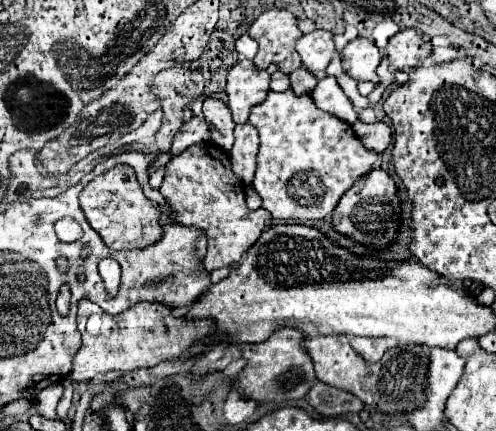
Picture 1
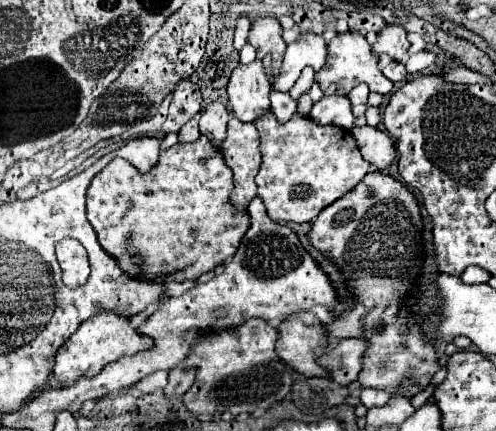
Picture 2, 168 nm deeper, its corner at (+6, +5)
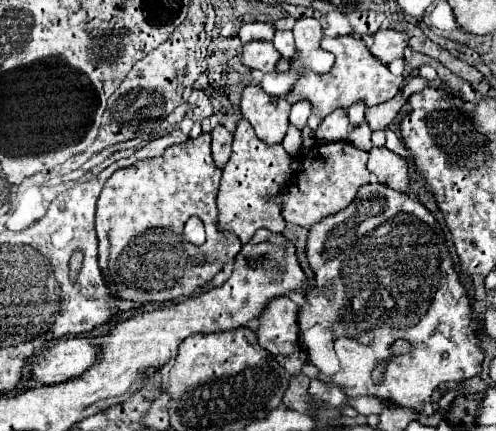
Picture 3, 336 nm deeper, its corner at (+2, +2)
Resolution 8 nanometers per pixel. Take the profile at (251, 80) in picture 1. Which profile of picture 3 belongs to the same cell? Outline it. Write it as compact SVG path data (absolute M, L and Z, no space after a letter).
M248 86L242 94L242 116L252 124L256 136L266 144L280 144L288 130L288 116L290 116L290 104L284 98L266 96L258 86Z

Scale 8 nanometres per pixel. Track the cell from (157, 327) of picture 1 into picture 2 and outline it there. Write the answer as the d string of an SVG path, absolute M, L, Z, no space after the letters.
M96 313L88 321L84 321L76 333L62 345L56 353L56 365L54 365L54 377L60 383L74 383L82 377L94 377L98 375L108 363L118 361L124 355L136 355L140 351L146 351L154 345L150 337L144 337L132 327L128 317L116 315L116 313Z

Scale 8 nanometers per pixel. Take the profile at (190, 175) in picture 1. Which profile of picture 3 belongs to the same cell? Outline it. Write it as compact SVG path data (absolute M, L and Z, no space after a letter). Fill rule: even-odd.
M200 134L196 140L172 144L164 150L164 156L140 160L134 166L122 168L108 178L96 206L96 234L100 240L98 264L112 296L138 304L162 304L180 296L190 296L196 288L210 282L226 262L236 258L236 254L240 252L238 238L222 234L216 226L216 192L220 174L222 172L214 168L214 160L210 154L210 134ZM192 216L200 216L206 226L208 238L202 246L190 244L182 234L186 220Z

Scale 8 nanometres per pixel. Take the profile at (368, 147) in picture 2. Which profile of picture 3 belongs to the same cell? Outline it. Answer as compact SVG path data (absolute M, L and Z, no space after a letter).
M372 148L368 170L378 178L380 184L386 184L392 190L410 194L410 174L408 174L408 162L390 152L388 148Z

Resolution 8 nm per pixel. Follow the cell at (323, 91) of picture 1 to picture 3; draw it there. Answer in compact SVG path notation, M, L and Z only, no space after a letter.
M332 112L330 116L326 116L326 120L322 120L322 124L316 130L316 140L320 142L342 142L348 138L348 116L346 112Z

